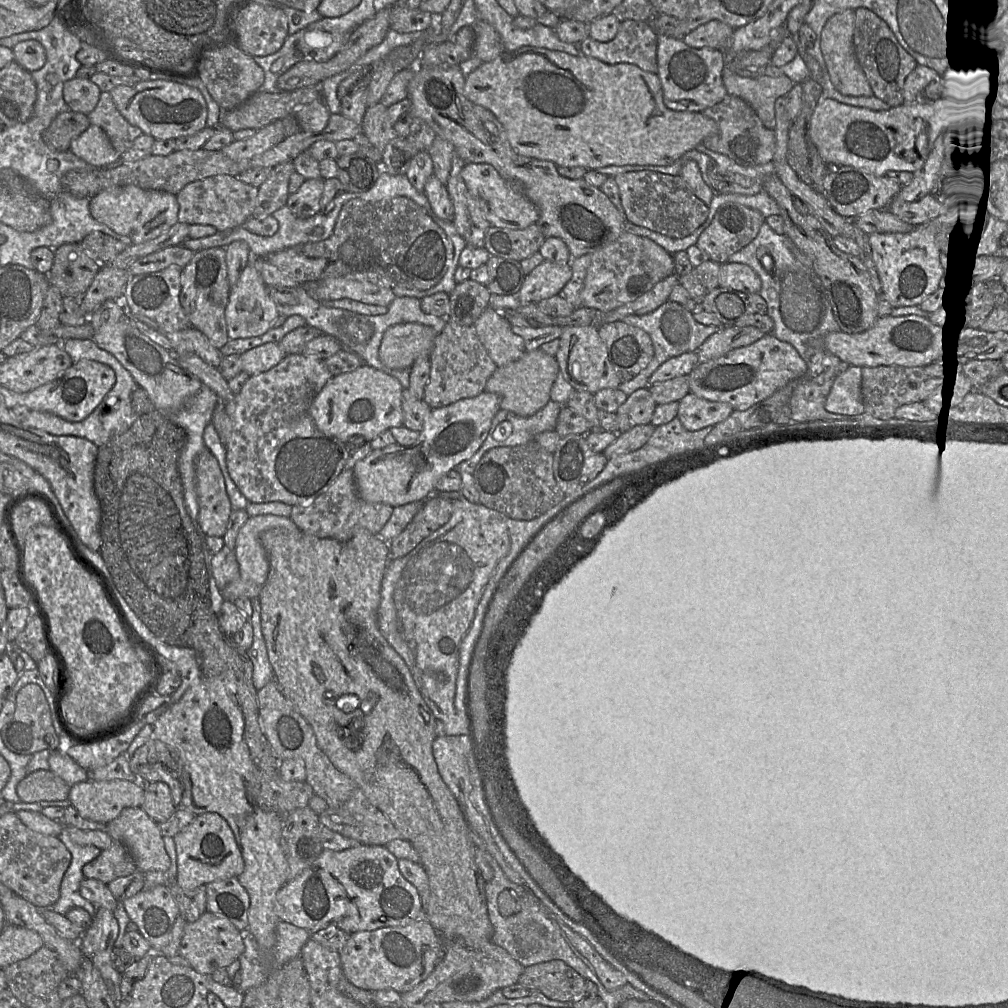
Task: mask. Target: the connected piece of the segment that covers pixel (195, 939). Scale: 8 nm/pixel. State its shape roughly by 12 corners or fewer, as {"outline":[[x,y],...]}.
{"outline":[[205,912],[186,923],[179,954],[211,977],[244,952],[243,933]]}

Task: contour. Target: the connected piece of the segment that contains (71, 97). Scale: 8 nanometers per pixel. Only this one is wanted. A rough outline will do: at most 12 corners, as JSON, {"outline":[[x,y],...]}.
{"outline":[[90,79],[64,83],[70,110],[90,114],[101,90]]}

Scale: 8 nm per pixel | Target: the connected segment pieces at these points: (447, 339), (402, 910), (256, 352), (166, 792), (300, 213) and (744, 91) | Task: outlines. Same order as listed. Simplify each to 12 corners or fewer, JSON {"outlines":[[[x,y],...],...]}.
{"outlines":[[[447,319],[423,399],[479,395],[497,368],[472,326]],[[382,845],[323,850],[276,895],[310,933],[403,927],[417,889]],[[269,342],[240,354],[242,371],[268,371],[285,356]],[[143,784],[141,808],[157,824],[177,810],[169,786]],[[305,179],[286,206],[298,218],[320,211],[324,179]],[[728,66],[729,95],[746,101],[775,127],[775,101],[795,84],[783,73],[740,76]]]}

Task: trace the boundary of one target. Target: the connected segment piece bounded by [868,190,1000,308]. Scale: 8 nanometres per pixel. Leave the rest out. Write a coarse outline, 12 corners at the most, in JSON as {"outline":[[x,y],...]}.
{"outline":[[997,190],[974,204],[868,239],[881,293],[893,308],[936,290],[935,236],[976,215],[1000,218]]}

